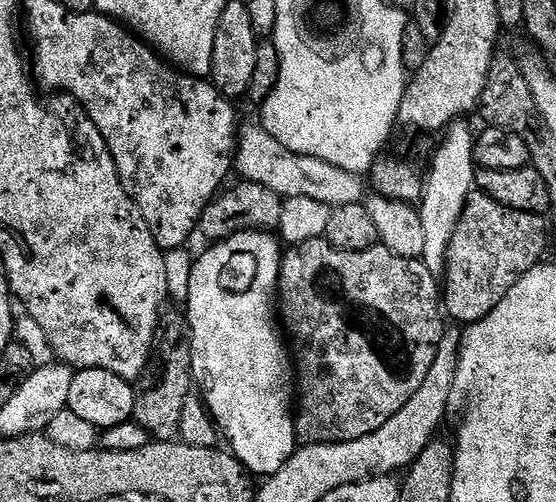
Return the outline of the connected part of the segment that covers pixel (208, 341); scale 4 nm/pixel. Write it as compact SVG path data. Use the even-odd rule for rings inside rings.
M243 230L207 248L209 250L193 264L188 274L186 317L192 340L192 381L195 389L201 390L202 401L226 442L228 438L231 453L249 474L267 476L278 472L298 448L294 417L294 358L278 325L282 242L272 232Z

